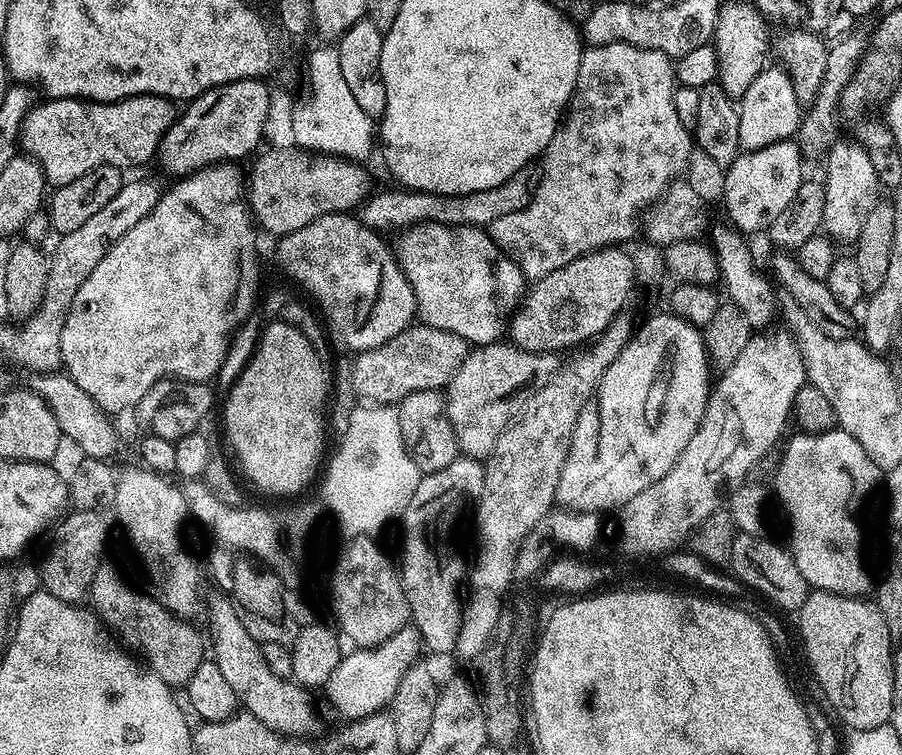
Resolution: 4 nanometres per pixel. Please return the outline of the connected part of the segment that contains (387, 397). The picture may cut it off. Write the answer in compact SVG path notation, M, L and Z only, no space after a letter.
M420 322L390 337L382 346L359 353L352 364L352 384L365 401L396 406L406 394L431 388L447 389L469 351L468 341L458 338L458 334Z

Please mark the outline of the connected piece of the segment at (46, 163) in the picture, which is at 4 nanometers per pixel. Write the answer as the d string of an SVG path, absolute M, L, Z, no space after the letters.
M129 96L126 100L107 102L89 102L79 98L48 98L45 101L45 104L37 103L25 118L22 144L27 155L39 160L44 168L45 181L52 186L74 182L74 178L82 178L82 174L100 164L127 170L146 163L159 153L162 138L178 115L166 96Z

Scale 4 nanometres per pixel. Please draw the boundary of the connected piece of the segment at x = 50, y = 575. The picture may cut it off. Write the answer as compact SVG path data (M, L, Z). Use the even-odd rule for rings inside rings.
M72 510L51 529L52 541L40 560L39 587L43 591L67 604L80 604L83 596L85 599L91 593L96 573L102 568L100 559L104 556L104 543L108 540L108 524L104 518L98 512Z

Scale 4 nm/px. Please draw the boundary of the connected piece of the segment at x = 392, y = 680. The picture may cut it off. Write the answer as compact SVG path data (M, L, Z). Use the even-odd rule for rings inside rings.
M405 626L392 636L381 639L372 648L359 646L345 651L341 655L338 666L334 666L334 674L325 682L322 692L328 695L332 708L345 721L359 720L362 716L369 716L371 712L383 709L392 701L398 690L402 676L415 661L422 650L422 641L415 627Z

